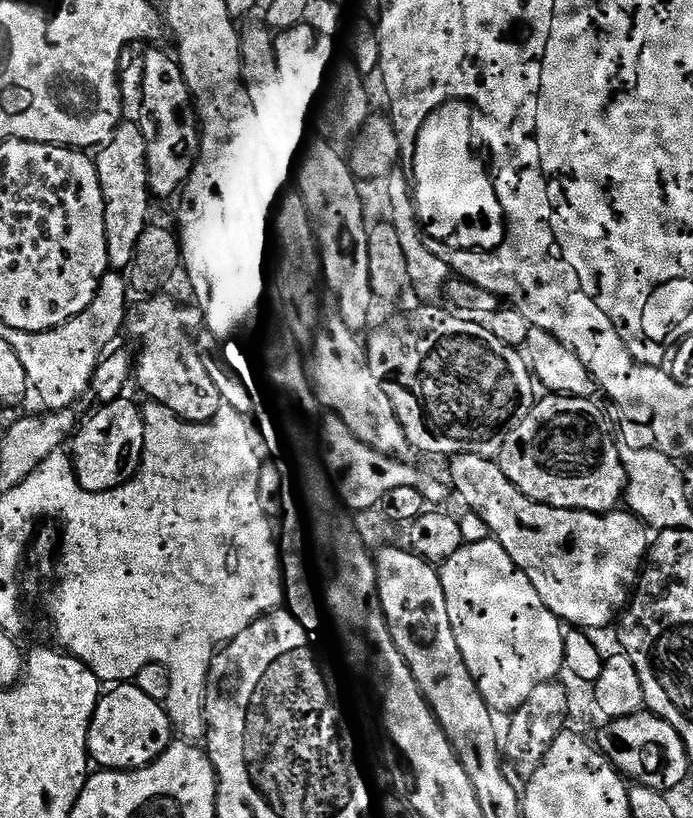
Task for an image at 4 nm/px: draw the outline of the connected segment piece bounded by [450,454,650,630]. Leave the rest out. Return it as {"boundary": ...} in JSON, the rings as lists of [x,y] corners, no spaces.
{"boundary":[[[462,454],[451,457],[450,464],[453,474],[476,491],[476,504],[480,507],[481,518],[492,531],[489,533],[512,555],[512,561],[528,575],[542,602],[546,602],[546,606],[561,622],[580,630],[604,628],[627,609],[650,555],[650,529],[640,517],[628,510],[601,514],[539,504],[522,494],[522,490],[518,490],[518,486],[506,478],[499,463],[486,456]]]}

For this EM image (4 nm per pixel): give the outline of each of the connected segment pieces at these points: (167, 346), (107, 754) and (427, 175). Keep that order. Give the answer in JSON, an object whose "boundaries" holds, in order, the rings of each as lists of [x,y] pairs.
{"boundaries":[[[[152,294],[131,305],[126,313],[126,332],[144,340],[140,357],[134,360],[134,384],[153,404],[166,406],[174,415],[190,424],[204,424],[218,410],[218,397],[199,367],[188,365],[192,348],[188,345],[188,324],[184,312],[165,294]]],[[[120,682],[111,690],[105,691],[96,703],[92,723],[88,725],[88,755],[95,763],[97,760],[100,763],[97,765],[104,770],[145,768],[147,764],[154,763],[173,740],[174,729],[172,720],[168,717],[167,707],[161,701],[150,698],[150,694],[146,694],[132,682]]],[[[436,104],[428,114],[432,120],[426,124],[422,130],[422,136],[418,141],[418,151],[411,153],[412,172],[411,179],[414,181],[414,203],[416,214],[423,231],[429,241],[437,240],[436,244],[443,246],[450,242],[450,246],[464,246],[466,254],[464,260],[476,260],[484,252],[500,252],[508,240],[510,240],[510,216],[504,206],[504,200],[500,198],[498,190],[498,164],[486,164],[486,176],[482,174],[480,166],[474,166],[470,158],[470,148],[468,148],[468,120],[478,116],[476,104],[470,104],[468,108],[462,104]]]]}

